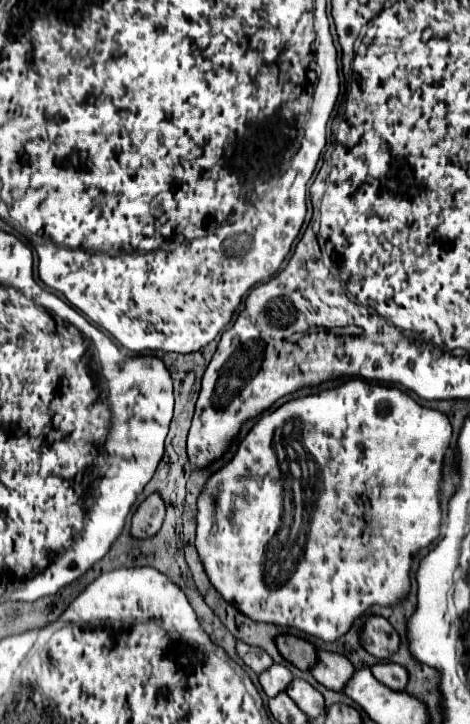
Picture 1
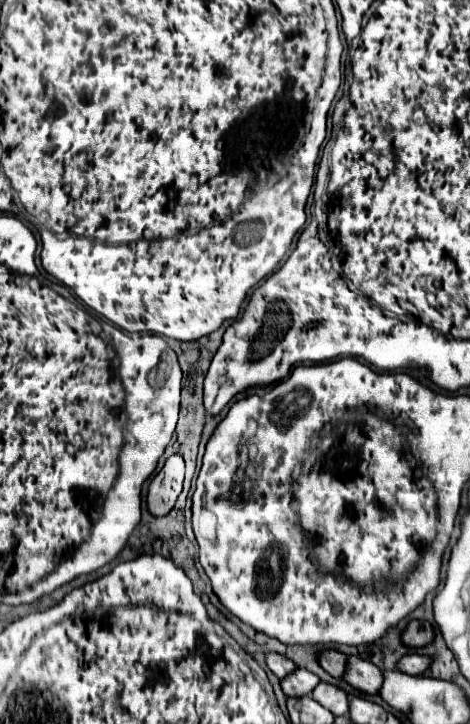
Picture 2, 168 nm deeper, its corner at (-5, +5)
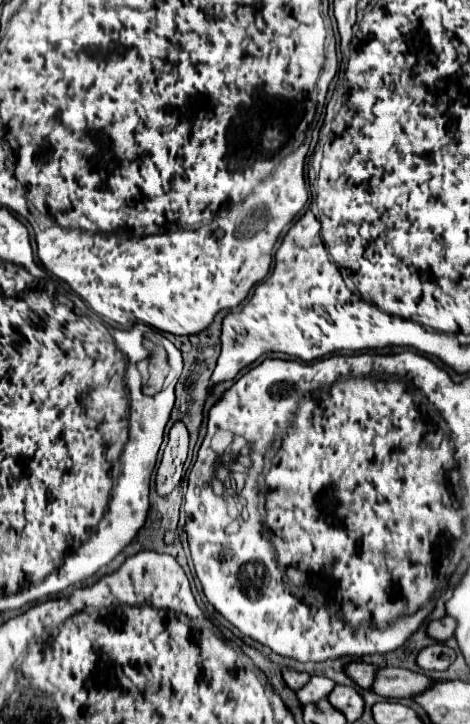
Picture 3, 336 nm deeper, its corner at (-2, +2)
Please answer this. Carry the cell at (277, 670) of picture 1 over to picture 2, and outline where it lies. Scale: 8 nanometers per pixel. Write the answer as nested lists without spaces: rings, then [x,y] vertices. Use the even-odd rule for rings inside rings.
[[[294,669],[292,673],[288,673],[280,685],[282,685],[282,691],[288,695],[288,697],[302,697],[302,695],[308,695],[316,685],[320,683],[320,679],[306,671],[306,669]]]

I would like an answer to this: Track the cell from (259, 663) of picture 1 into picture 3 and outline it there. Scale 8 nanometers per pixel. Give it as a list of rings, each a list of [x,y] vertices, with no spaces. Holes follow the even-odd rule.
[[[283,668],[283,678],[285,678],[287,686],[297,692],[299,688],[303,688],[309,682],[311,676],[307,672],[295,672],[295,670],[289,670],[289,668]]]

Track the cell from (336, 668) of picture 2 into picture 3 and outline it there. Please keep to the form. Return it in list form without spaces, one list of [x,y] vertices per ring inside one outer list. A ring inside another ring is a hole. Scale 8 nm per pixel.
[[[355,662],[355,664],[349,664],[345,672],[349,672],[349,678],[351,678],[359,688],[371,690],[371,688],[373,688],[373,680],[375,680],[377,670],[379,670],[379,668],[377,668],[375,664]]]

